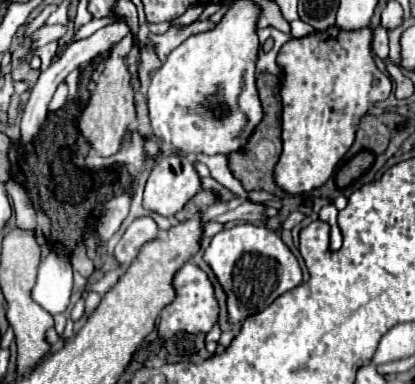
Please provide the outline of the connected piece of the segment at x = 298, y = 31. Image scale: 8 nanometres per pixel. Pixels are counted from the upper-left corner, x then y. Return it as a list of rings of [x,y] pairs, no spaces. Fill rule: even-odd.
[[[294,20],[290,22],[291,26],[291,35],[294,38],[302,38],[308,34],[315,32],[314,28],[309,24],[303,22],[302,20]]]

